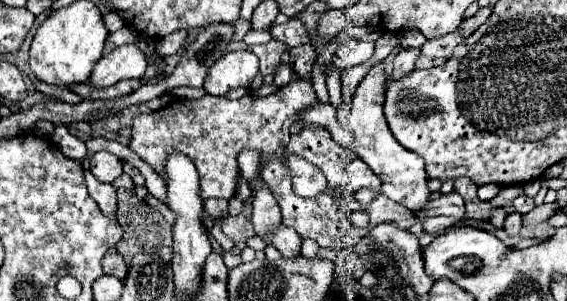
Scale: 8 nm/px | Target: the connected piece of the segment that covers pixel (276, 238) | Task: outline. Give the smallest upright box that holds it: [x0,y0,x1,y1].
[268,223,302,259]

